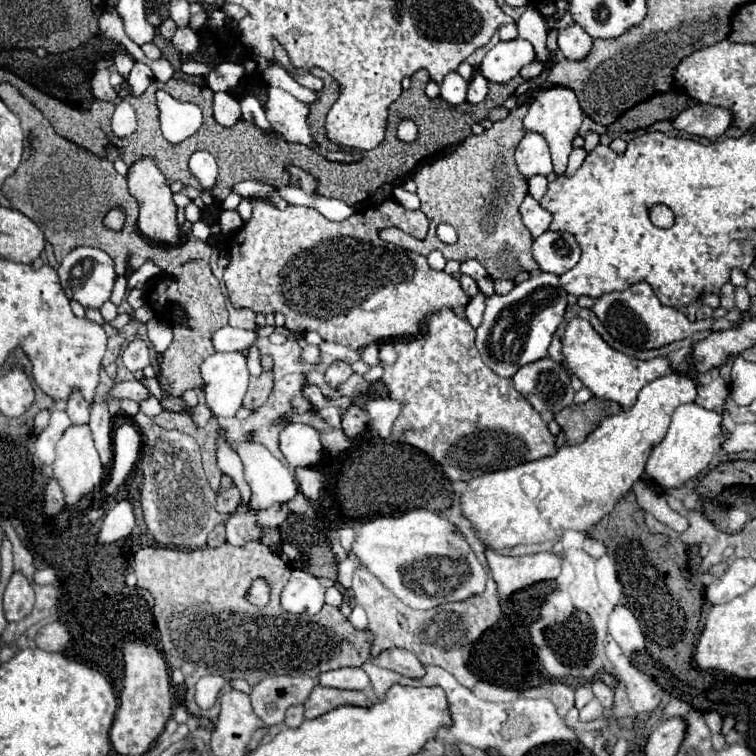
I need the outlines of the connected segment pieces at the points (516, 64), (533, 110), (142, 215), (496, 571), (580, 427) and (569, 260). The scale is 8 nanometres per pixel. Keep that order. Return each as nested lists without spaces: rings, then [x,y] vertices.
[[[515,38],[493,46],[475,70],[489,82],[507,84],[511,78],[519,74],[519,70],[525,64],[533,60],[535,60],[533,46],[523,38]]]
[[[551,86],[551,88],[535,88],[531,90],[531,102],[529,102],[529,112],[523,120],[525,130],[539,132],[545,136],[551,148],[551,158],[553,158],[553,170],[555,174],[563,174],[567,168],[567,156],[571,152],[571,140],[577,136],[577,130],[583,122],[583,110],[579,106],[579,100],[573,90],[565,86]]]
[[[139,158],[129,166],[129,192],[139,202],[139,220],[137,226],[141,234],[153,242],[167,242],[177,244],[179,242],[179,224],[177,224],[177,208],[171,198],[171,188],[163,176],[163,172],[157,168],[155,160],[151,158]]]
[[[485,546],[485,558],[493,580],[497,584],[501,602],[509,600],[515,592],[533,586],[541,580],[553,580],[561,572],[561,560],[553,552],[533,556],[503,556]]]
[[[591,398],[585,404],[573,404],[565,410],[561,410],[559,414],[555,414],[555,420],[563,428],[569,444],[581,444],[605,416],[613,416],[619,410],[621,410],[621,406],[611,400]]]
[[[547,230],[533,240],[533,258],[537,260],[541,272],[561,276],[579,262],[581,248],[569,232]]]

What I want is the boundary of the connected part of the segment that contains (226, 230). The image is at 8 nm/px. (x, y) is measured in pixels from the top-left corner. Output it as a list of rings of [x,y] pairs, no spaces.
[[[223,210],[221,212],[219,226],[221,226],[223,234],[235,234],[241,228],[241,224],[243,224],[243,220],[241,220],[237,210]]]

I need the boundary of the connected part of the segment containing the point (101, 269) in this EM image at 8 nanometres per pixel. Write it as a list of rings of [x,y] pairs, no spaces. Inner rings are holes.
[[[87,246],[71,250],[63,258],[57,274],[59,274],[61,288],[67,294],[67,298],[77,300],[85,310],[87,308],[101,308],[101,304],[109,300],[111,290],[113,290],[113,282],[117,278],[115,270],[113,270],[113,260],[103,250],[87,248]]]

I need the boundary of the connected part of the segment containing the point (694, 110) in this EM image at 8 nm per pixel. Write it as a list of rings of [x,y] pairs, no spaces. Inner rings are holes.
[[[711,104],[691,106],[673,120],[675,128],[701,138],[719,138],[723,132],[731,128],[731,124],[733,124],[733,112]]]

